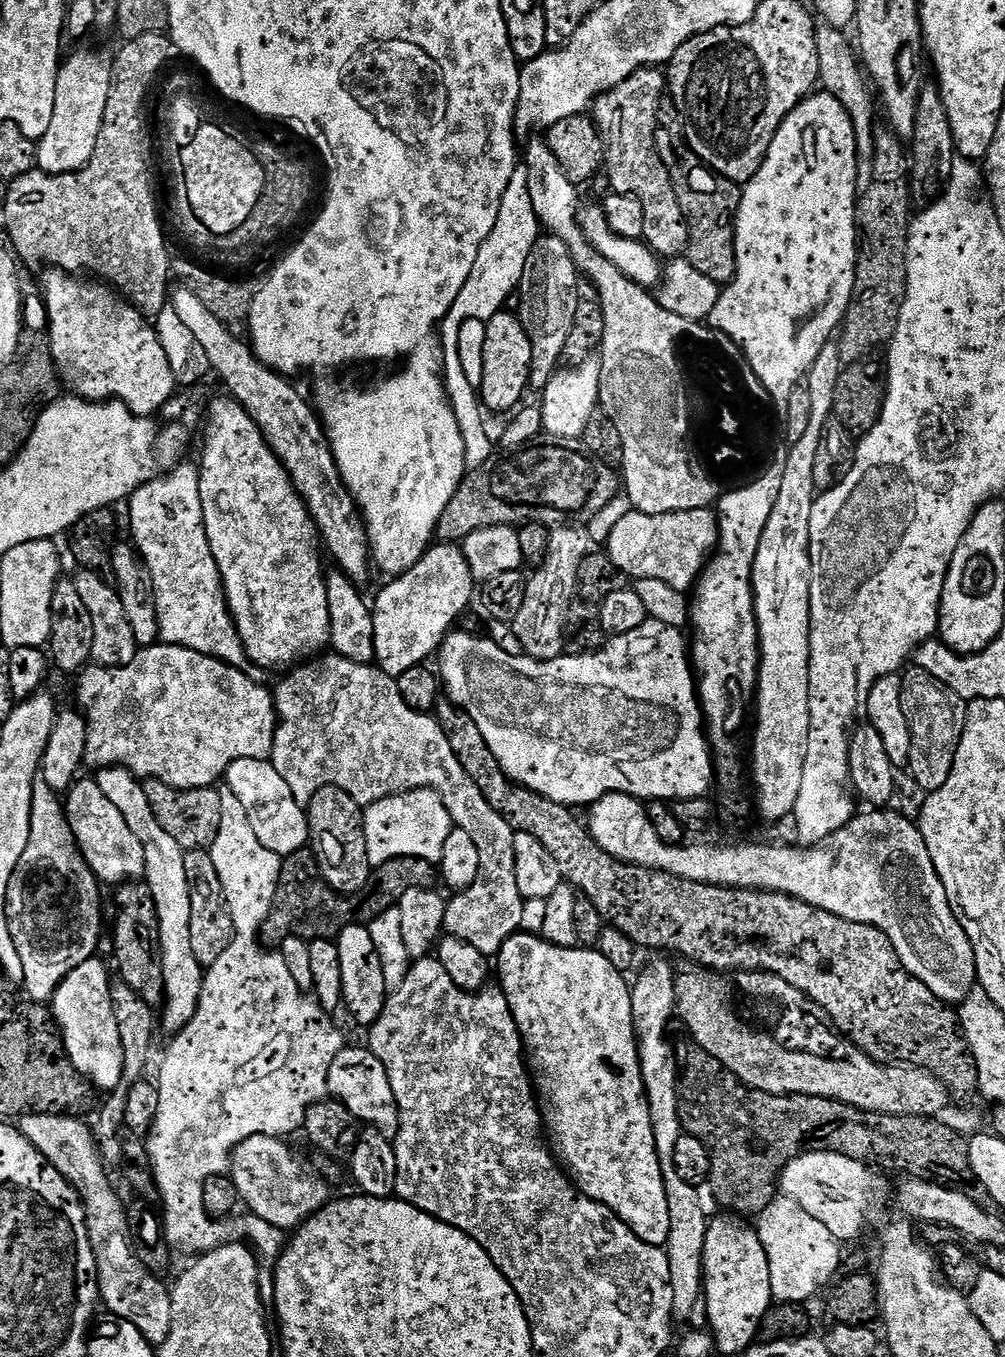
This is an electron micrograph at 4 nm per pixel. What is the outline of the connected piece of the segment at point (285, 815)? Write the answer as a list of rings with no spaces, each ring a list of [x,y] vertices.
[[[239,760],[228,767],[227,791],[234,794],[240,808],[246,810],[246,818],[254,830],[254,838],[281,858],[292,858],[304,843],[310,840],[310,825],[305,809],[294,798],[286,778],[276,772],[268,760]]]

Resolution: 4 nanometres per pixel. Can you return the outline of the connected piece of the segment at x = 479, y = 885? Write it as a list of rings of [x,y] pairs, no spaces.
[[[457,795],[455,797],[456,804],[460,809],[455,809],[454,824],[455,827],[466,830],[466,834],[470,834],[470,838],[474,838],[474,846],[478,846],[480,851],[480,873],[474,878],[474,882],[470,887],[463,889],[459,894],[453,895],[447,901],[445,906],[445,918],[442,925],[443,931],[449,936],[458,938],[462,942],[470,942],[470,946],[474,946],[474,950],[478,950],[486,958],[492,958],[500,951],[500,947],[517,932],[521,931],[524,920],[524,907],[526,901],[518,890],[518,878],[514,870],[514,838],[516,832],[506,822],[506,818],[502,818],[502,814],[498,814],[498,810],[488,808],[480,812],[481,805],[468,804],[472,803],[467,796]]]

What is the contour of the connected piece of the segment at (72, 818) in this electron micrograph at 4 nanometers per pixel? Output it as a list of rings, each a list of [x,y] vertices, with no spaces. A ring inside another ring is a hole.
[[[77,779],[66,792],[68,808],[66,817],[85,865],[104,884],[120,884],[123,880],[136,880],[144,876],[146,858],[142,850],[142,842],[134,838],[130,826],[126,826],[126,818],[122,818],[122,810],[102,794],[95,779]]]

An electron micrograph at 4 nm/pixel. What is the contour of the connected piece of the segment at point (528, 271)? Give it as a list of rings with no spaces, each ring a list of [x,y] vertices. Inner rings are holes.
[[[548,256],[545,260],[529,262],[522,270],[518,289],[520,324],[528,331],[532,340],[532,351],[537,357],[548,356],[552,364],[561,363],[564,344],[570,338],[576,321],[575,295],[577,285],[572,285],[578,277],[576,263],[571,258],[555,260]]]

